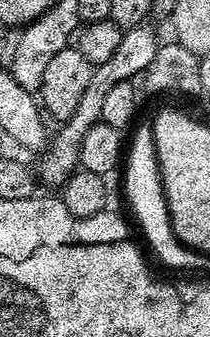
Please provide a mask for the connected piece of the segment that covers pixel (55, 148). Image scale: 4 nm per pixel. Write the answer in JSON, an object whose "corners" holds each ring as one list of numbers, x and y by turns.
{"corners":[[151,25,128,27,124,30,121,45,117,45,113,57,109,57,109,61,105,61,100,67,92,70,89,85,86,87,77,109,73,112,73,117,66,119,60,126,63,128,56,135,50,136,45,150,39,155,41,157,39,167,37,166,37,175,42,182,44,179,45,182,56,183,56,185,66,183,68,175,79,167,79,150,85,133,89,133,89,129,101,120,101,104,105,102,105,96,109,93,109,89,113,89,113,85,126,79,134,80,136,77,142,76,149,65,149,61,153,61,160,45,161,39,155,36,155,31]]}

